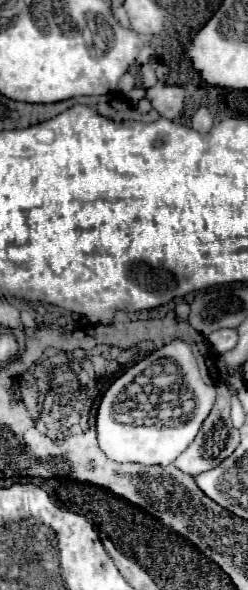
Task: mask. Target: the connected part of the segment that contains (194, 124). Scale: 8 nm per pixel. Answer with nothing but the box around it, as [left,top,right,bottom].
[191,108,213,134]

